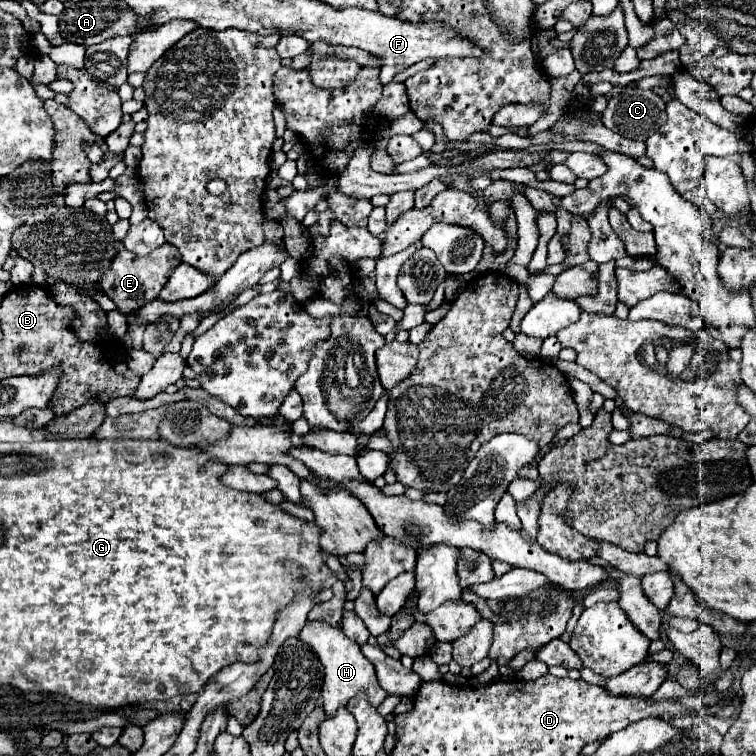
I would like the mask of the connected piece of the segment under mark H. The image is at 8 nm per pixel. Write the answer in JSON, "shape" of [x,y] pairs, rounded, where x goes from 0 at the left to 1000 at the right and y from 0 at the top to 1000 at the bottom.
{"shape":[[[415,820],[415,823],[405,823],[405,828],[399,831],[394,844],[402,847],[421,865],[421,873],[426,876],[426,881],[431,886],[429,905],[426,905],[426,931],[429,931],[431,947],[439,947],[447,934],[458,934],[458,929],[479,913],[487,915],[487,923],[495,934],[505,931],[505,926],[511,923],[511,915],[500,905],[495,881],[479,868],[476,854],[468,847],[463,847],[450,831]]]}

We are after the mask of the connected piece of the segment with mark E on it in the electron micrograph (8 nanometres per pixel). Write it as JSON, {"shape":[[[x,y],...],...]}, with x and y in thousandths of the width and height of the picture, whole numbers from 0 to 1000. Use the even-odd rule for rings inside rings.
{"shape":[[[151,320],[151,325],[153,325],[153,339],[151,339],[146,354],[140,360],[135,360],[135,370],[130,373],[130,378],[153,402],[153,410],[159,415],[172,418],[172,415],[183,413],[198,397],[209,394],[209,386],[214,384],[214,378],[220,376],[220,370],[225,368],[230,354],[241,347],[241,341],[238,341],[235,328],[230,328],[228,323],[217,323],[193,339],[183,339],[183,336],[167,331],[161,320]]]}

